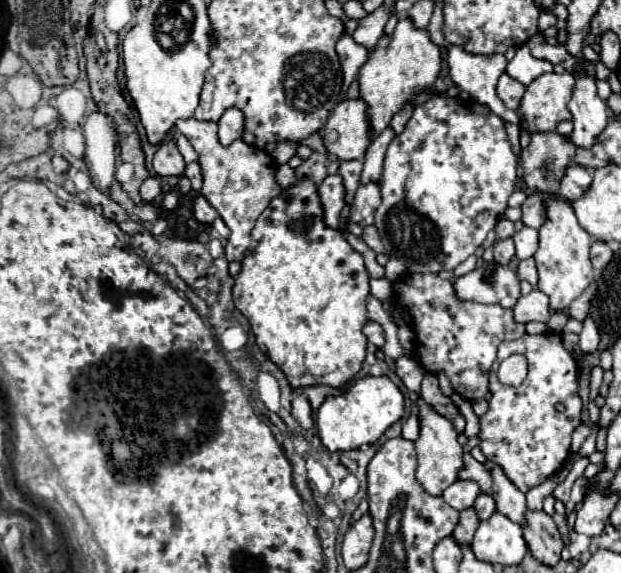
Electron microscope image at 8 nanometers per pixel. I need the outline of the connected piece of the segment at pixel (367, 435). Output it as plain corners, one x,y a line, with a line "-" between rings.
363,377
341,395
327,397
317,411
317,431
329,451
349,451
361,445
373,445
395,421
403,417
403,395
389,377

